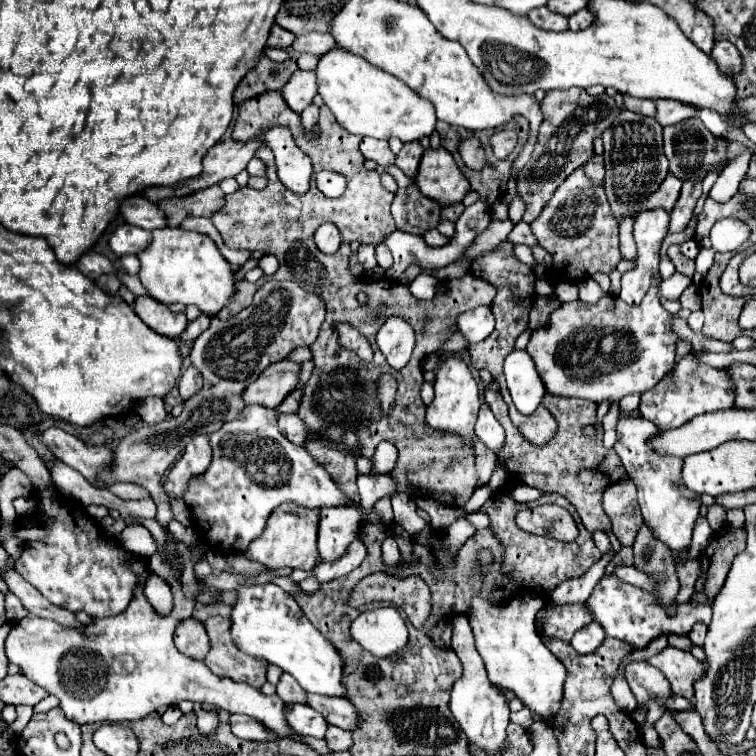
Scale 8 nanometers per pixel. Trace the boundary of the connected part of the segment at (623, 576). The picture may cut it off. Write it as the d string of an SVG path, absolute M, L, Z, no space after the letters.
M616 566L614 574L616 574L620 580L630 582L630 584L634 584L634 586L640 586L640 588L644 588L644 590L648 590L648 592L652 592L652 590L654 590L654 584L650 584L648 574L642 574L642 572L638 572L636 568L628 568L628 566Z

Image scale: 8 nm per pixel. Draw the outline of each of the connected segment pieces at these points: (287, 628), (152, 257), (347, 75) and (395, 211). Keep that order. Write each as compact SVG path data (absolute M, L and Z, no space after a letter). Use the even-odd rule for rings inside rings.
M268 582L268 584L240 584L236 590L236 602L232 604L232 612L230 612L230 620L232 620L232 640L234 646L242 652L246 652L252 658L260 658L266 660L278 668L282 668L284 672L292 674L298 684L310 692L310 694L324 694L324 696L344 696L344 686L342 686L342 658L336 652L336 648L310 624L310 620L304 616L302 608L298 606L298 602L286 594L282 588L278 588L276 584Z
M178 228L152 230L150 244L138 252L142 286L162 304L196 304L204 314L216 316L234 294L234 278L230 264L222 258L216 244L198 232Z
M332 48L318 58L314 74L318 78L318 94L322 96L324 104L352 134L386 140L398 136L402 142L412 142L434 132L434 106L412 92L396 76L390 76L388 72L374 68L374 64L370 64L368 60L362 60L362 56L356 56L342 48Z
M416 184L398 188L392 202L392 216L402 232L428 232L436 228L442 206L436 200L422 196Z

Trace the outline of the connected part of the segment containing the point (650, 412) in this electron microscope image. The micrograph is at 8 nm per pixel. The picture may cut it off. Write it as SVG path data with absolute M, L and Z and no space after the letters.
M692 354L684 356L676 366L676 370L666 374L652 390L640 396L642 418L656 424L660 430L678 428L698 414L726 410L732 406L734 406L734 390L732 390L730 378L722 370L716 370L710 366L698 366Z

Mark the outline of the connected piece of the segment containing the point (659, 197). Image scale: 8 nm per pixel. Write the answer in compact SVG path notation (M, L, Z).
M668 174L664 184L660 184L658 192L650 194L646 198L646 202L642 202L640 210L646 210L646 208L666 208L666 212L670 214L670 208L674 208L676 200L680 196L680 186L682 186L682 180L678 180L678 176L674 176L674 174Z

